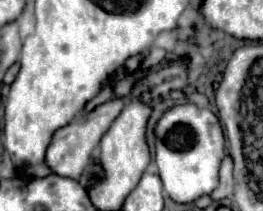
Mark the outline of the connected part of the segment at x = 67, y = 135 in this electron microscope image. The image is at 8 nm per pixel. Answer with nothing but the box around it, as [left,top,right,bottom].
[44,98,124,180]

